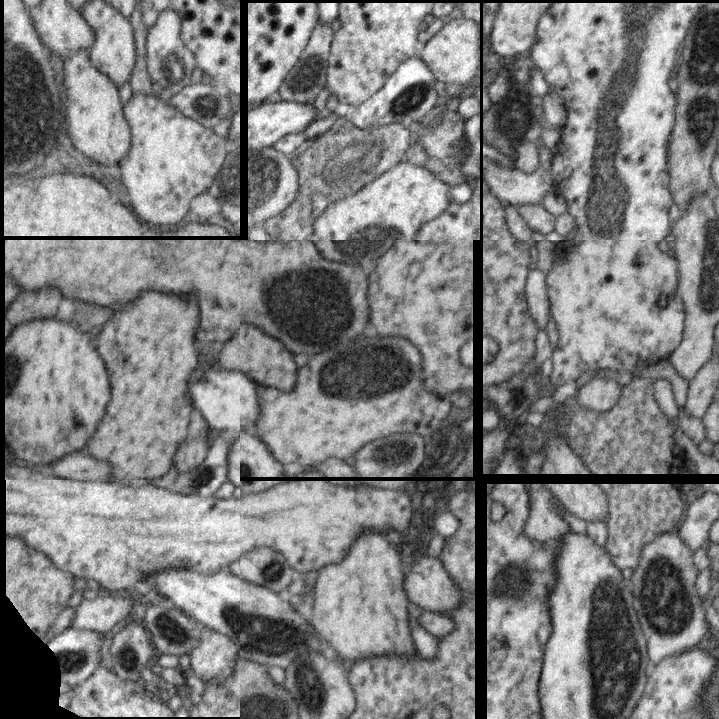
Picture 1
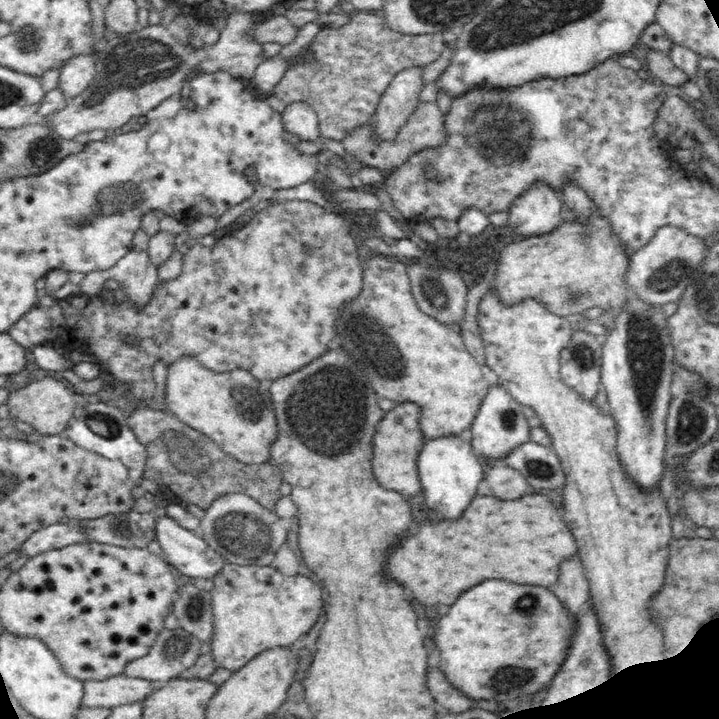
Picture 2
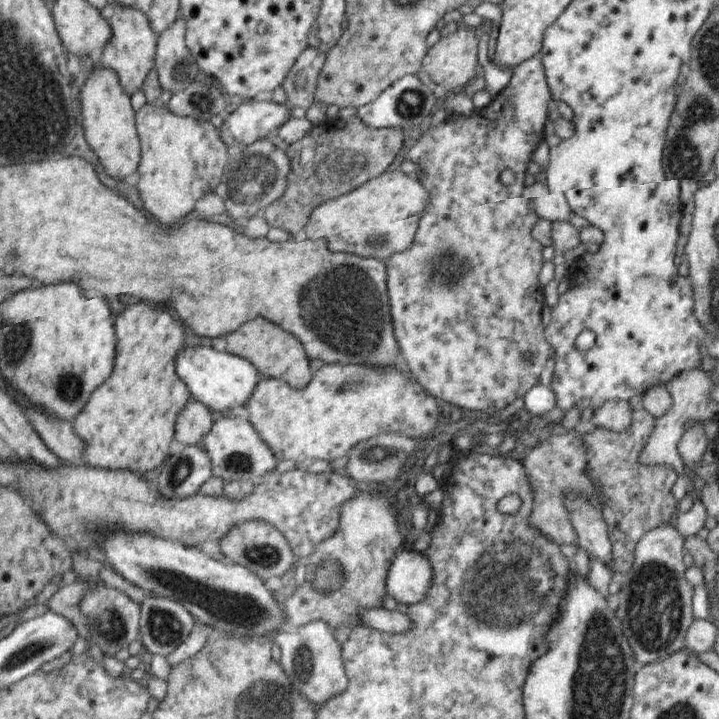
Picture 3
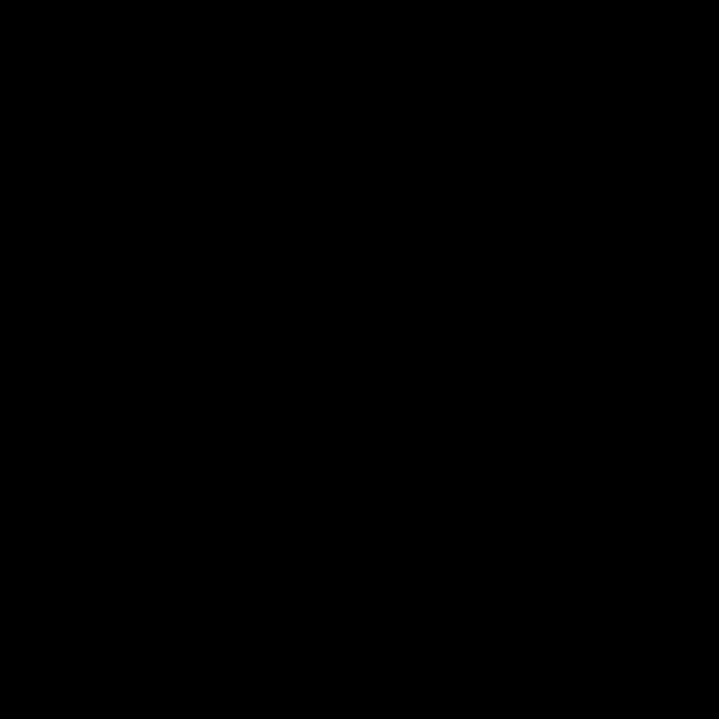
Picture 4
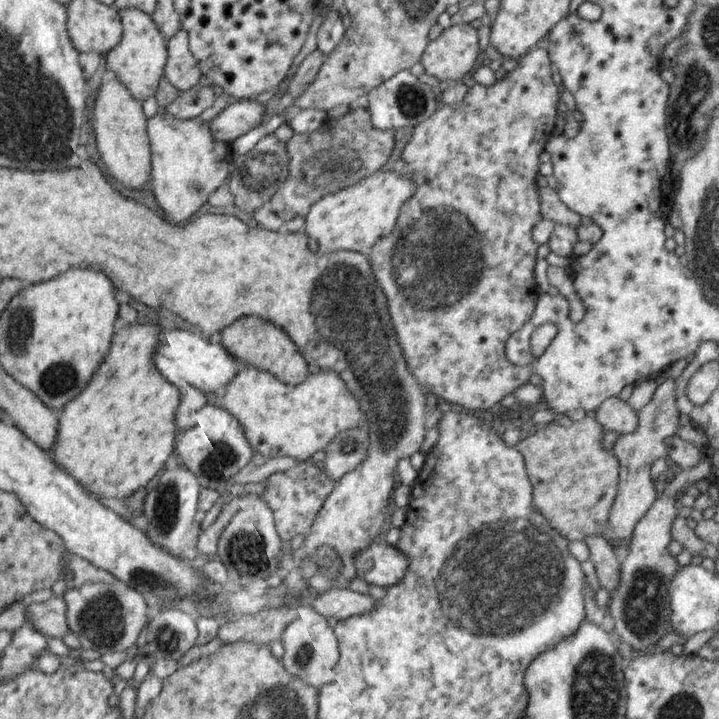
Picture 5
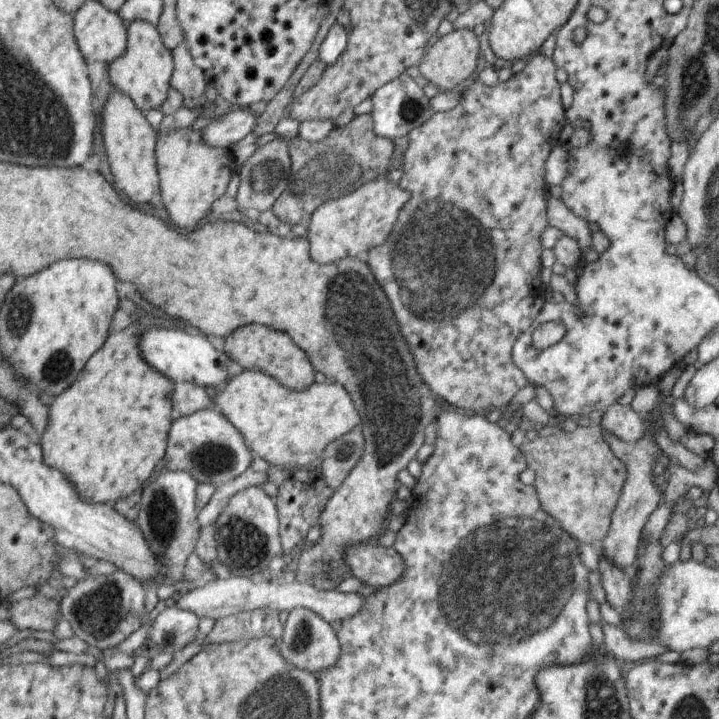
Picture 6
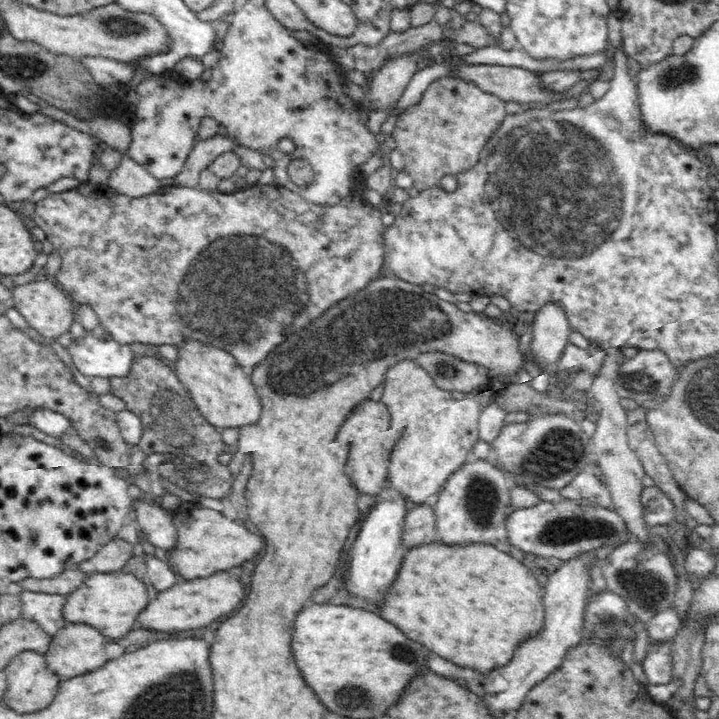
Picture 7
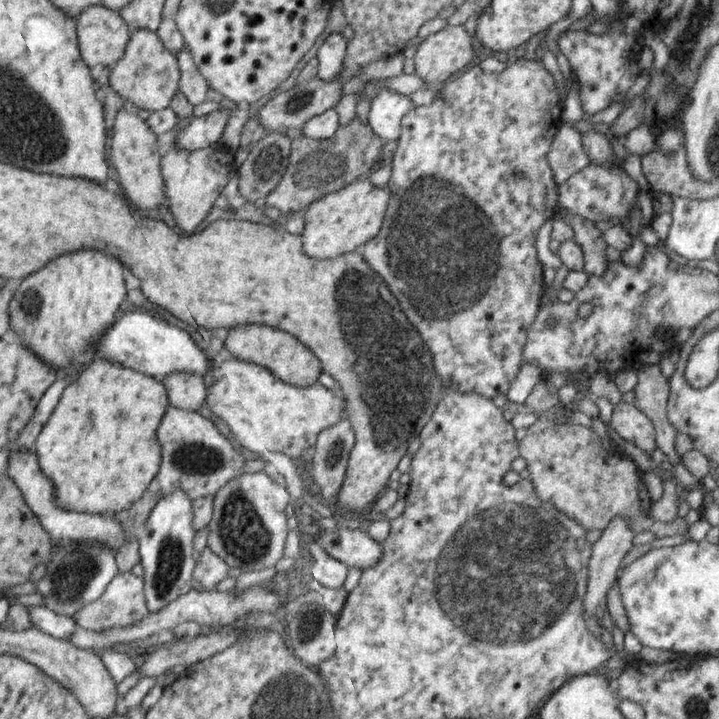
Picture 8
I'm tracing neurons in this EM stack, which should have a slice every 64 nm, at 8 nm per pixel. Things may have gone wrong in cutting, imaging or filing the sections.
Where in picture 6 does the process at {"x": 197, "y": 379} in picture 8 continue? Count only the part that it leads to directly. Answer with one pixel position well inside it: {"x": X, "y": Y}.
{"x": 191, "y": 399}

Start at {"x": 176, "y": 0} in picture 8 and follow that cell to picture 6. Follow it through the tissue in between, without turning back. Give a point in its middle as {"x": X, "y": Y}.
{"x": 171, "y": 28}

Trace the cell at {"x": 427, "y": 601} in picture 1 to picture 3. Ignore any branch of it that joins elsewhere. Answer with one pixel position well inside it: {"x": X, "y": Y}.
{"x": 410, "y": 576}

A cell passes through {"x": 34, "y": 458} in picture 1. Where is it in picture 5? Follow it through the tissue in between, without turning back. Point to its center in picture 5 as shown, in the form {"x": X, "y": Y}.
{"x": 55, "y": 335}

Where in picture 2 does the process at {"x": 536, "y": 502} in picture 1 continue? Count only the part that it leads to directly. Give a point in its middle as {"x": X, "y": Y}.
{"x": 425, "y": 126}

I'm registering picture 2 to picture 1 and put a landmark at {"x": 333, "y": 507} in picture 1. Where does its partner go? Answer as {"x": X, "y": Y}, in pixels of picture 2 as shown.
{"x": 502, "y": 322}

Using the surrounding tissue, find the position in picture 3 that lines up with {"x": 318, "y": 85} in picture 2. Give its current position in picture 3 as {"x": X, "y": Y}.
{"x": 630, "y": 446}

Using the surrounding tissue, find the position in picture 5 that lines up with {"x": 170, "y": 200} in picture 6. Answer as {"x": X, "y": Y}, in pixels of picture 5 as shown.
{"x": 167, "y": 195}

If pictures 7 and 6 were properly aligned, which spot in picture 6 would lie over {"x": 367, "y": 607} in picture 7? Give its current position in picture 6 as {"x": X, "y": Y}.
{"x": 112, "y": 331}

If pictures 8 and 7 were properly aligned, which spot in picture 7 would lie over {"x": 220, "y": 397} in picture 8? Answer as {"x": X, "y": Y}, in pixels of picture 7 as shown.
{"x": 415, "y": 496}

